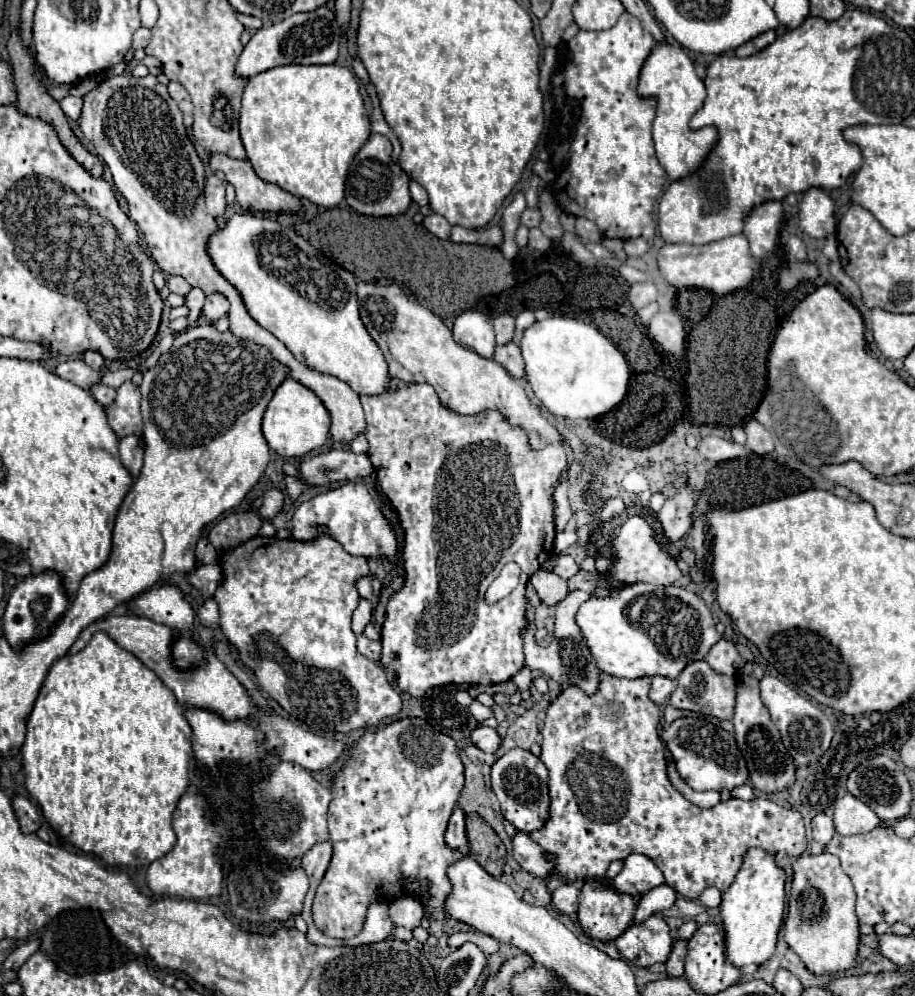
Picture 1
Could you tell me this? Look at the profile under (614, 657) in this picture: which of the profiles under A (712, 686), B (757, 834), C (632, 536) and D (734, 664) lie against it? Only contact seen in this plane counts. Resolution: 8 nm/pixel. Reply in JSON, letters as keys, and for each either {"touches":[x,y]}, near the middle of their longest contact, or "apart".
{"A":{"touches":[689,664]},"B":{"touches":[624,678]},"C":{"touches":[646,582]},"D":{"touches":[711,646]}}

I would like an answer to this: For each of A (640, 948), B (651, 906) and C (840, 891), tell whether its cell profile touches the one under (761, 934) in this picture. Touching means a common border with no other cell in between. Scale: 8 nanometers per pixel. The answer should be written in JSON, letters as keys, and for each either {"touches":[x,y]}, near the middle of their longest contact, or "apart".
{"A":"apart","B":"apart","C":{"touches":[781,929]}}

